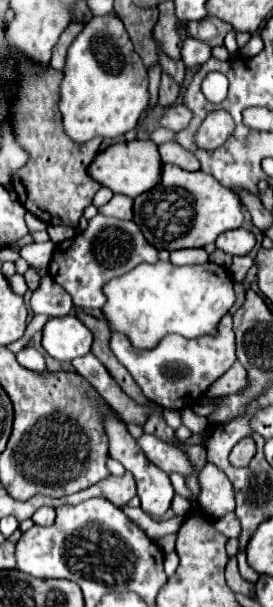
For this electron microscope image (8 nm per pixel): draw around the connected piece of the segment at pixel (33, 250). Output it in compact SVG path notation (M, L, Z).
M48 240L48 242L42 242L42 244L26 244L22 246L20 250L20 256L34 268L48 268L50 264L50 258L52 258L52 250L54 250L54 242Z

